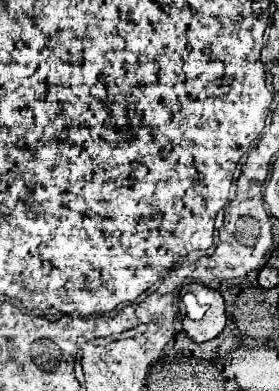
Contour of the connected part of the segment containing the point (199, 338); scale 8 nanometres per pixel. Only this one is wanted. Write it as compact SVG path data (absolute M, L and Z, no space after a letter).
M189 284L183 288L185 292L193 292L201 304L209 304L209 310L201 320L187 320L183 322L185 332L193 342L207 342L215 336L219 336L225 328L225 304L223 296L217 290L209 290L201 284Z

